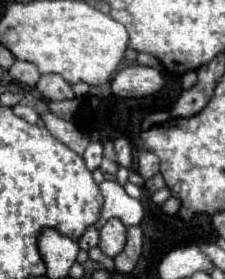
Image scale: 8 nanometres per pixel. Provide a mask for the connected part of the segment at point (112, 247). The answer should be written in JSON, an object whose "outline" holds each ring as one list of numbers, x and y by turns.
{"outline":[[112,218,100,230,100,244,98,246,106,256,114,258,122,252,124,244,126,244,126,226,122,226,122,222,118,222,118,218]]}

